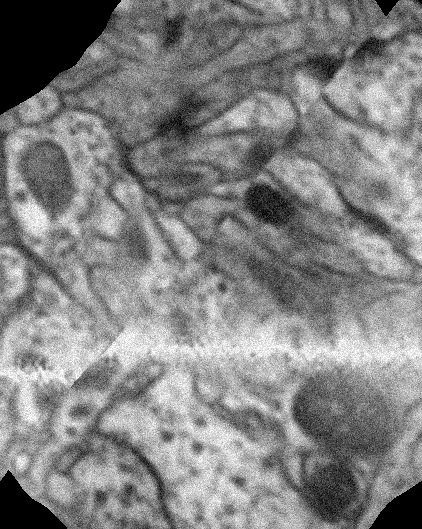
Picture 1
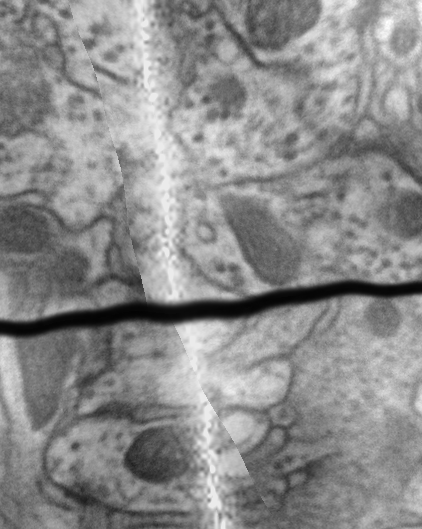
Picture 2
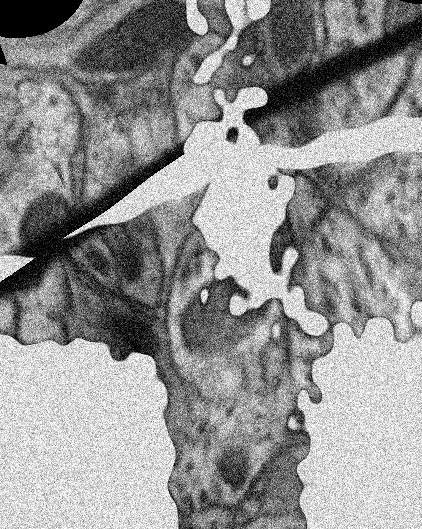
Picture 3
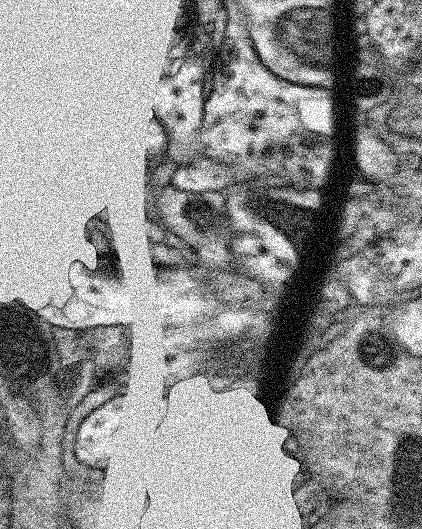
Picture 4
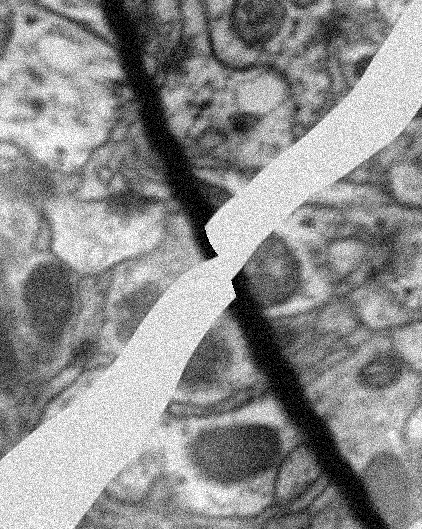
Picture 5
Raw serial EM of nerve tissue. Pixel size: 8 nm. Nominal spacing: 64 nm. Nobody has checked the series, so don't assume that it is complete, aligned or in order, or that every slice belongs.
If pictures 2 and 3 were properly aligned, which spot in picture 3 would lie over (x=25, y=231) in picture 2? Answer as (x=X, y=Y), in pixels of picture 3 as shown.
(x=289, y=26)

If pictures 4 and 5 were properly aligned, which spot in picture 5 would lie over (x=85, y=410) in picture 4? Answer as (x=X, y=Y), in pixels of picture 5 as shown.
(x=56, y=388)

